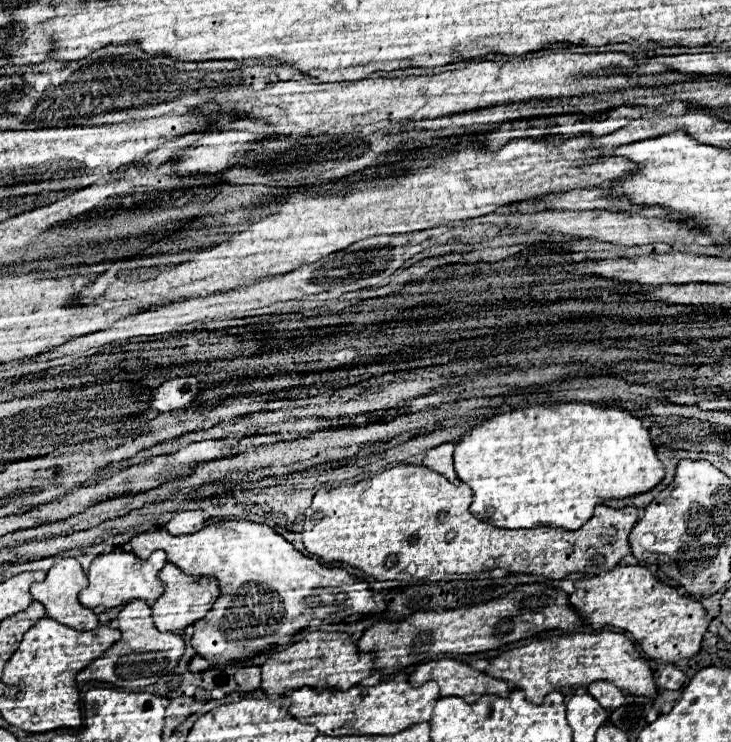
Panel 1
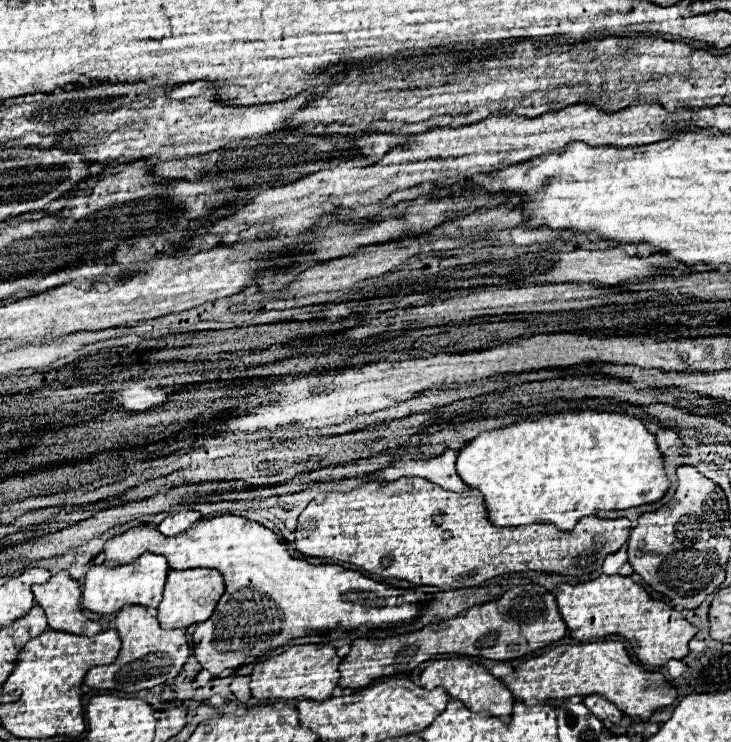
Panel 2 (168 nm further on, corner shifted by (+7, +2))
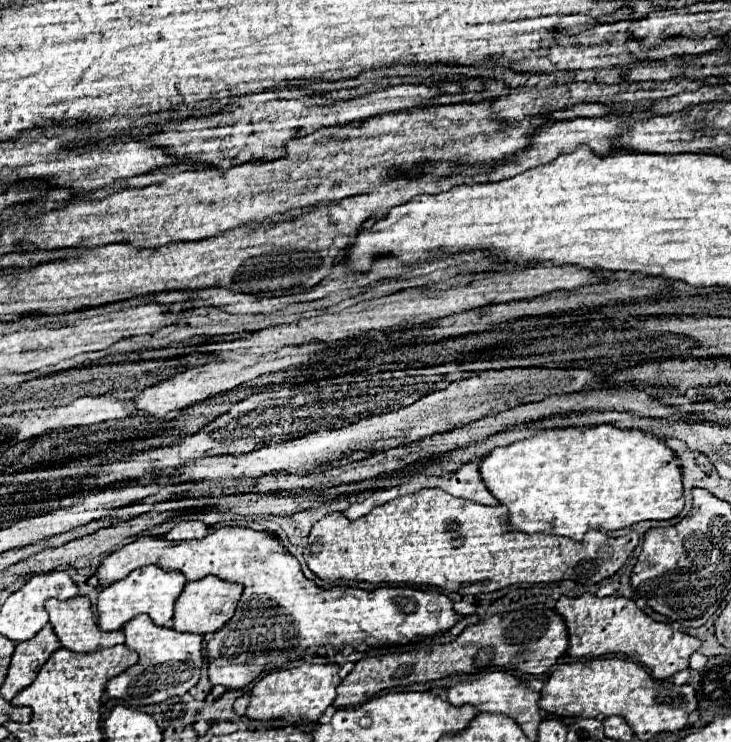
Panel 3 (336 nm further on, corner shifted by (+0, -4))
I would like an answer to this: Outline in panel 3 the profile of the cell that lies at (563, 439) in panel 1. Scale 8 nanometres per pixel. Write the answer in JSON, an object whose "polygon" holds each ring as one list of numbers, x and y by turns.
{"polygon":[[602,424,602,426,592,426,592,428,556,428,556,430,544,430,538,432,536,436,528,438,528,440,520,440,514,442,510,446,504,448,494,448,492,454,488,454,486,458,482,458,480,462,480,474,482,480,486,482,488,490,492,492,494,498,498,498,500,504,508,506,510,510,510,524,526,534,536,534,536,532,544,532,544,534,556,534,556,536,566,536,572,540,582,540,582,536,588,530,620,530,620,528,630,528,636,522,642,520,670,520,676,518,682,508,684,508,684,494,682,494,682,474,680,468,676,464,676,454,666,446,664,440,656,438,656,436,648,436,640,430,620,430,614,428,610,424]]}

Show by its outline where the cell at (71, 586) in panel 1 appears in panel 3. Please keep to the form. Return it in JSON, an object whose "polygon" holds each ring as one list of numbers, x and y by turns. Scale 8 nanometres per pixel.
{"polygon":[[84,596,70,600,48,600,46,610,60,644,72,652,96,652,124,642,124,632,102,632,94,622,92,604]]}

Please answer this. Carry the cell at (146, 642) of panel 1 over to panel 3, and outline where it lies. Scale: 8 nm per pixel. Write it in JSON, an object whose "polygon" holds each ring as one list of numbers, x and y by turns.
{"polygon":[[148,616,132,618,124,626,124,634,126,634,126,646,136,650,140,660,106,684,106,692,112,698,118,698,132,708,140,708,164,702,172,696,182,696,198,684,204,666,202,636,182,634,176,632,174,628,160,628]]}

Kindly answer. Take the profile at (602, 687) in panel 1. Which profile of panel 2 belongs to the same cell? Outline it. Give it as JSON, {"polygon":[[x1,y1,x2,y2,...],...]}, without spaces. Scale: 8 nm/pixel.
{"polygon":[[585,696,583,702,603,722,617,724,623,718,623,712,619,712,619,708,615,708,605,696]]}

